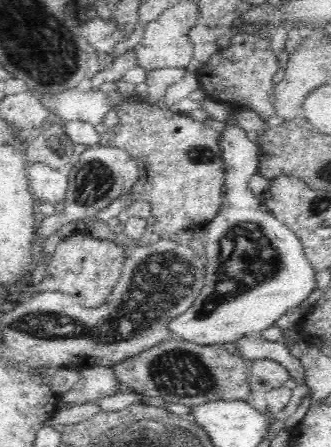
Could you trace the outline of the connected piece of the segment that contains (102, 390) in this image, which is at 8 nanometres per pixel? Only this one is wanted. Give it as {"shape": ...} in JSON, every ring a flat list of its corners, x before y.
{"shape":[[95,365,81,371,83,381,80,386,59,395,60,403,64,406,71,408,81,404,97,404,102,398,119,392,119,381,113,367]]}

